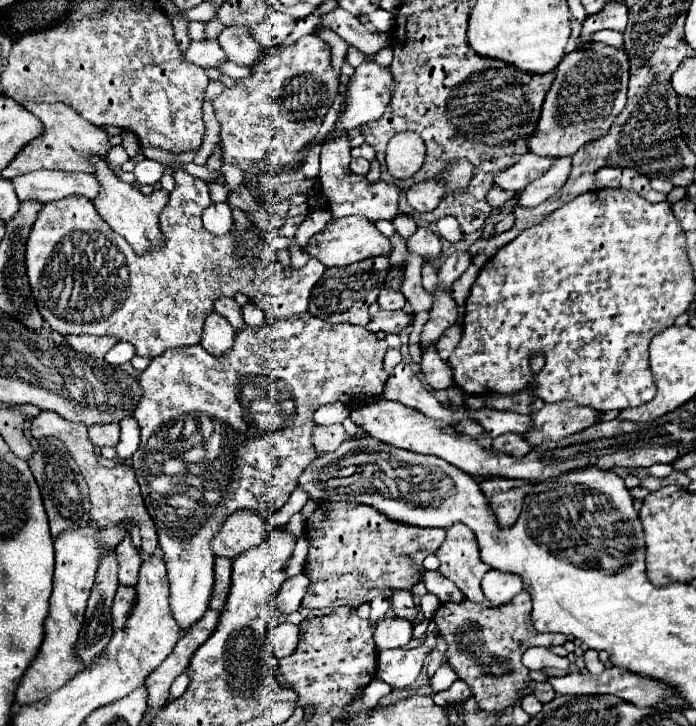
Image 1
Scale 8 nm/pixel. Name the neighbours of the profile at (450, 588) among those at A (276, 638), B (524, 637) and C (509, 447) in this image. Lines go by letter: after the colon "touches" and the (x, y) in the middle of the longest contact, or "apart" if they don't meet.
A: apart
B: touches (452, 601)
C: apart

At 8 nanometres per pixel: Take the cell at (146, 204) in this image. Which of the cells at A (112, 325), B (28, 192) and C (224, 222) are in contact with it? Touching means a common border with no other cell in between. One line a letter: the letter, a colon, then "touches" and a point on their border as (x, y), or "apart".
A: touches (124, 237)
B: touches (98, 185)
C: apart

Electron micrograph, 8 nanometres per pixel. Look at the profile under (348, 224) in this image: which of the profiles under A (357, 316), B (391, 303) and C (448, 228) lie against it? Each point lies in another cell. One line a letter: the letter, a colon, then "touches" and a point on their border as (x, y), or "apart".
A: touches (357, 261)
B: apart
C: apart

